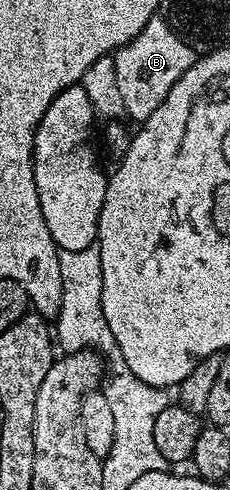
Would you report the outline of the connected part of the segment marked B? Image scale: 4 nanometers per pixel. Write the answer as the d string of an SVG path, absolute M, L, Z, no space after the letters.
M152 19L132 41L119 46L113 56L117 67L117 87L121 90L121 100L125 102L125 114L128 118L132 117L135 123L149 119L149 115L161 107L173 83L177 83L177 79L181 79L181 75L185 75L185 71L189 71L189 67L197 60L197 54L174 31L168 29L166 21L162 19Z

